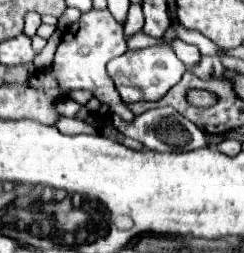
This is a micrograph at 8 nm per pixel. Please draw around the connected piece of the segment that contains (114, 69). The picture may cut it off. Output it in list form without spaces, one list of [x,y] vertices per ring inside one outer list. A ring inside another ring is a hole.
[[[172,20],[170,30],[166,30],[166,36],[162,36],[164,44],[142,48],[142,50],[128,50],[122,56],[108,62],[108,74],[116,84],[118,94],[122,96],[124,104],[140,102],[140,100],[160,100],[174,84],[180,82],[182,74],[186,72],[186,66],[178,60],[172,46],[168,46],[176,38],[176,22]]]

